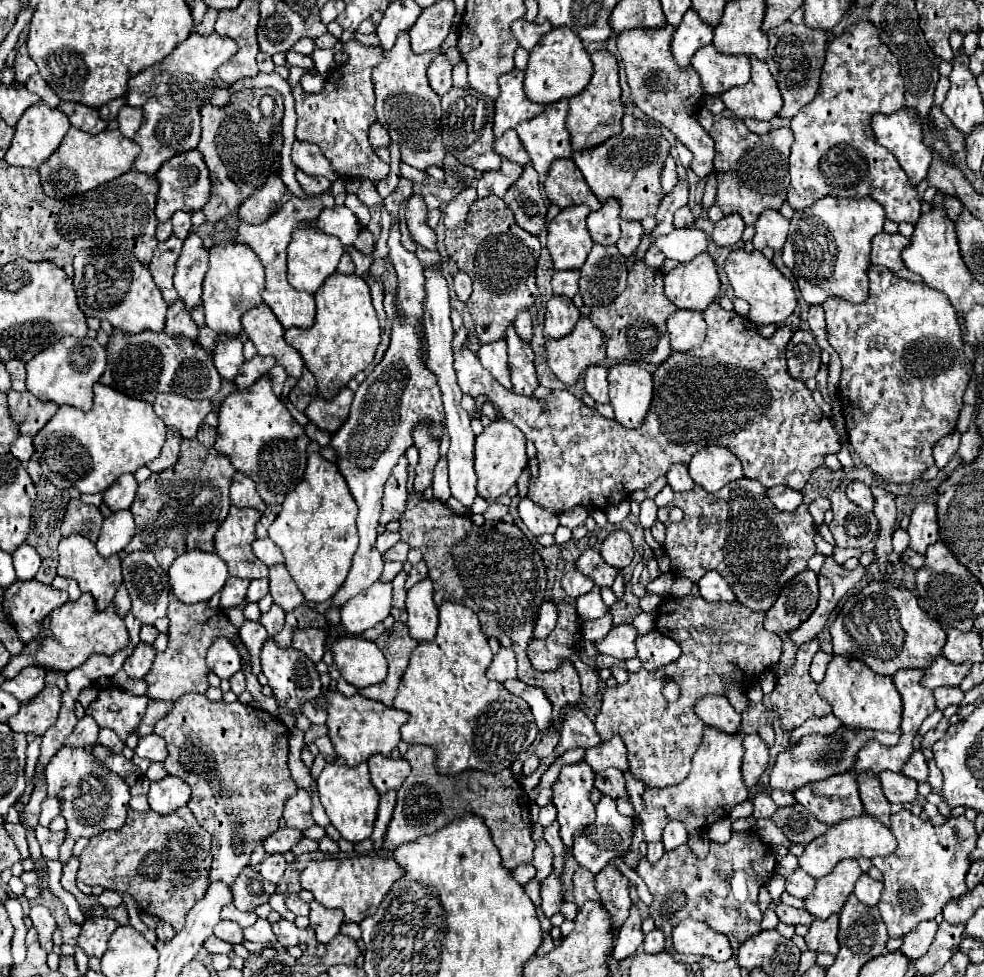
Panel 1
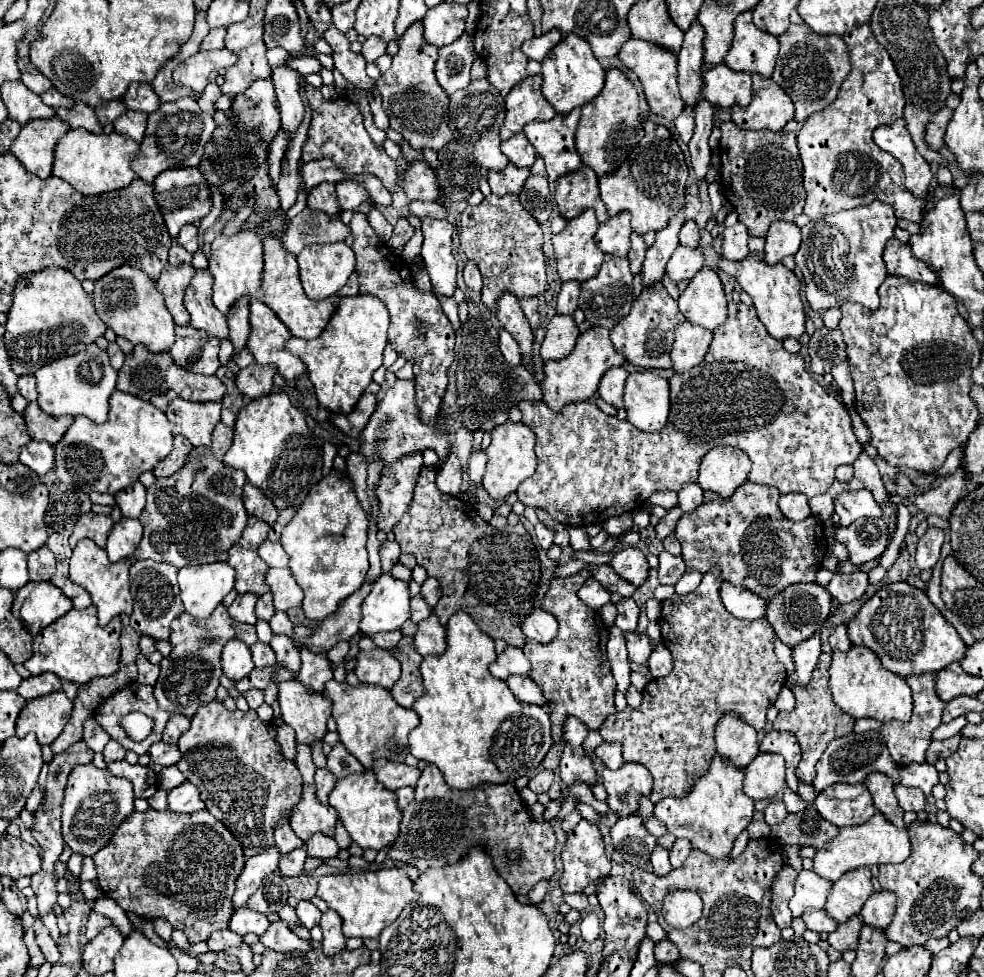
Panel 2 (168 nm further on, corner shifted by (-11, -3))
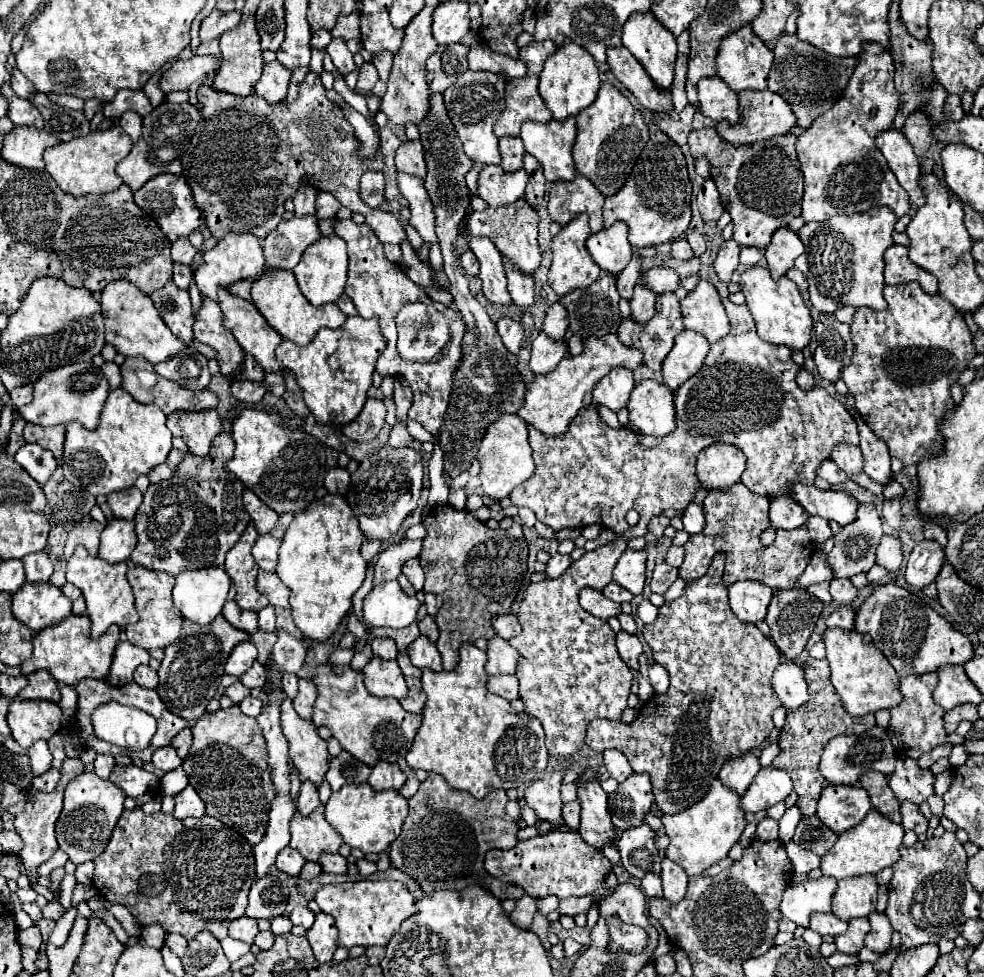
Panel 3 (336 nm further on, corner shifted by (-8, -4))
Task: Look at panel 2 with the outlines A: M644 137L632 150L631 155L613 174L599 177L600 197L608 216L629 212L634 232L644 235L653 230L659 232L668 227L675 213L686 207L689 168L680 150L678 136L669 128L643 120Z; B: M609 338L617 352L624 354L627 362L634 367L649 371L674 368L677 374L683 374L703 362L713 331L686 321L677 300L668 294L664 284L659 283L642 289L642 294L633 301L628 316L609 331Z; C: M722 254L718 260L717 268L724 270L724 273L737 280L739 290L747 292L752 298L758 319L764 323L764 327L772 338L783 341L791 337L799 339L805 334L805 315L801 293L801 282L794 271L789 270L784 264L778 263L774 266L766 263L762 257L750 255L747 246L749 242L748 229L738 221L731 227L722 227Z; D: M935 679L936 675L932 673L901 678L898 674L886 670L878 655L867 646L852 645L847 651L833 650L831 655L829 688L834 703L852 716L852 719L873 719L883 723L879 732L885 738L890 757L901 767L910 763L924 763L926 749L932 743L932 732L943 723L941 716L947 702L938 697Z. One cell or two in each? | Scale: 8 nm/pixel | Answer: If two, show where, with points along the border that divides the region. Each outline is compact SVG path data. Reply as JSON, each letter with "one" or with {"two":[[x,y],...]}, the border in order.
{"A":"one","B":{"two":[[685,321],[682,321],[673,331],[674,337],[669,352],[672,367]]},"C":{"two":[[749,255],[741,260],[729,260],[721,257]]},"D":{"two":[[905,678],[911,689],[911,716],[903,722],[884,724]]}}

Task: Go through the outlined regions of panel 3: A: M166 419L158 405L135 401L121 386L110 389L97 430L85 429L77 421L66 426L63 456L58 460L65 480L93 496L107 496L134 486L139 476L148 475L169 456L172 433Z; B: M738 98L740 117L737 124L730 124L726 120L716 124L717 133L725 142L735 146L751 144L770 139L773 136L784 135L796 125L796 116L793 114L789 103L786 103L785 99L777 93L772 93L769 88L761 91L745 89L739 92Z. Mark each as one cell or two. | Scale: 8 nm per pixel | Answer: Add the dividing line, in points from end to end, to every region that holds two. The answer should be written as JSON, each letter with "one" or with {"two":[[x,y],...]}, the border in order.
{"A":"one","B":"one"}

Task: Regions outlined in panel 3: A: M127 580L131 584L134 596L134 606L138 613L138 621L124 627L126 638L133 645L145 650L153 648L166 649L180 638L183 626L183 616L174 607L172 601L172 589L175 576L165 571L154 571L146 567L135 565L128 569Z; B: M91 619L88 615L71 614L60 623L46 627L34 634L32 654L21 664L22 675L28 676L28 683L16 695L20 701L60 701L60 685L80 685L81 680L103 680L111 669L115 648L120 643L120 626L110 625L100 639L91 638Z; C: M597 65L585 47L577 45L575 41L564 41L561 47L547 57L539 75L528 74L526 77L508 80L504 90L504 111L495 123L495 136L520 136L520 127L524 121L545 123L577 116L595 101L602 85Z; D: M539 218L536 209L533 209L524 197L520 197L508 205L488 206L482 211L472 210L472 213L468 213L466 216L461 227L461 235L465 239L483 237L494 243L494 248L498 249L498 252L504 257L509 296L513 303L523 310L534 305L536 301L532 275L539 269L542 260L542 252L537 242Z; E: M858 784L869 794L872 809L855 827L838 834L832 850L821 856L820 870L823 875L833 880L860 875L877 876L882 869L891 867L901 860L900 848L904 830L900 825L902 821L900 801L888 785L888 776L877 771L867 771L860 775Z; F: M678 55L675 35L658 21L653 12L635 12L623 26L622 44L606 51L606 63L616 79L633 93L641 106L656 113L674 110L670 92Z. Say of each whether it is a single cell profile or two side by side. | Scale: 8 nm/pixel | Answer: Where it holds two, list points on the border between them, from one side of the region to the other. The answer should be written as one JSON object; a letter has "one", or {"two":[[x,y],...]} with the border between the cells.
{"A":"one","B":{"two":[[27,675],[30,672],[43,669],[59,685]]},"C":{"two":[[538,75],[537,90],[542,101],[550,111],[552,119]]},"D":{"two":[[504,259],[520,272],[531,276]]},"E":{"two":[[872,808],[875,808],[899,824]]},"F":{"two":[[621,44],[637,59],[648,76],[660,88],[669,90]]}}

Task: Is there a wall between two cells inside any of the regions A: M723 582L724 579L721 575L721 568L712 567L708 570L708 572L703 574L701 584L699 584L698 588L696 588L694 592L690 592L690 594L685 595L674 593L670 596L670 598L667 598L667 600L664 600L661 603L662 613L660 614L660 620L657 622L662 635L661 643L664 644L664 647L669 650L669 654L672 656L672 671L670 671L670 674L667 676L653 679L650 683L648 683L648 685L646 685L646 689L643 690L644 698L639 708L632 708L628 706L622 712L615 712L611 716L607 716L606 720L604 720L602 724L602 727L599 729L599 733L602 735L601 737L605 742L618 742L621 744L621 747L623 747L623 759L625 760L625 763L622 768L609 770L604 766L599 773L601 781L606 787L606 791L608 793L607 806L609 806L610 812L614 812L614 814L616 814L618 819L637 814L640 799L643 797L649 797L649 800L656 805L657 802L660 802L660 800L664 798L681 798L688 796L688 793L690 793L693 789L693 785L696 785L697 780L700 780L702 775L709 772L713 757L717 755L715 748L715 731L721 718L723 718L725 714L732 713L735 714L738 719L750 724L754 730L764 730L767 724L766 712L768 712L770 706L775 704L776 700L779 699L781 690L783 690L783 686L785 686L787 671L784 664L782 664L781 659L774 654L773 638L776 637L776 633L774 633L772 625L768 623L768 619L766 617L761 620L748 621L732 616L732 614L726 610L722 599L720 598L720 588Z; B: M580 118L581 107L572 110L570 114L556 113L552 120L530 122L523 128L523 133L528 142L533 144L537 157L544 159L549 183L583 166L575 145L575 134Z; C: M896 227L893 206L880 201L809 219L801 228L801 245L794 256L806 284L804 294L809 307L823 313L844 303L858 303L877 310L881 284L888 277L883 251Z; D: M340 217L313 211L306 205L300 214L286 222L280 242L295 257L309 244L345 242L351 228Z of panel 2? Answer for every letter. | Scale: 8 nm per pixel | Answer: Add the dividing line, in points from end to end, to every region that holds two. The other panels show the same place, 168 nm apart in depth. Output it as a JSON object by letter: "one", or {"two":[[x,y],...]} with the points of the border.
{"A":{"two":[[625,763],[639,762],[649,771],[652,777],[649,796]]},"B":"one","C":"one","D":"one"}

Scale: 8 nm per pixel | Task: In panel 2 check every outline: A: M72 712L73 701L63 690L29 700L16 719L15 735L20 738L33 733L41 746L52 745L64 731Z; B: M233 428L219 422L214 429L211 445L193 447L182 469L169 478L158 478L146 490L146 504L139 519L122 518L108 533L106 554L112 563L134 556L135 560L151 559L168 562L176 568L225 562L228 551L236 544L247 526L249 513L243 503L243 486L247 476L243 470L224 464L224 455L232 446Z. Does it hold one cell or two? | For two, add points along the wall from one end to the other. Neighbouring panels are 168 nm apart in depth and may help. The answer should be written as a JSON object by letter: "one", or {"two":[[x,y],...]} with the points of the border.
{"A":"one","B":{"two":[[139,519],[142,526],[142,534],[133,555]]}}

